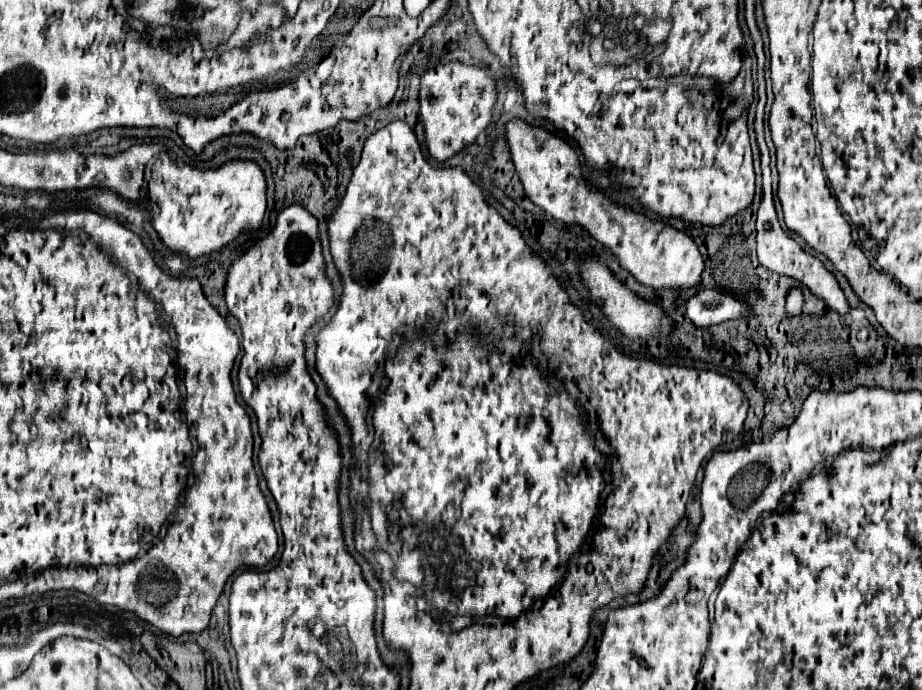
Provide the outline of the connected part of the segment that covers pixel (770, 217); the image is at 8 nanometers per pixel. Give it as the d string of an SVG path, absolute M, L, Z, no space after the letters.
M758 136L758 146L760 146L760 152L762 152L762 174L764 174L764 182L762 182L762 200L760 200L760 206L758 206L758 220L756 220L756 230L758 230L758 260L762 266L766 266L768 270L776 272L776 274L784 274L784 276L790 276L790 278L796 278L798 282L802 282L806 288L810 288L812 294L816 294L818 298L822 298L830 308L834 308L838 314L848 314L850 312L850 306L836 282L836 278L832 276L832 272L828 272L824 268L824 264L802 250L802 246L786 236L786 232L780 228L780 222L778 222L778 216L776 216L776 208L774 208L774 202L772 202L772 188L770 188L770 156L768 156L768 148L766 148L766 142L764 142L764 136Z

